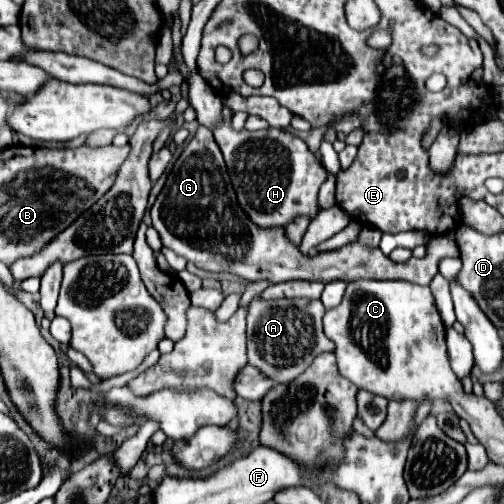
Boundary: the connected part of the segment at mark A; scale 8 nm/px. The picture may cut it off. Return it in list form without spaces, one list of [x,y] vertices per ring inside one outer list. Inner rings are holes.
[[[254,296],[248,306],[248,364],[262,370],[276,384],[292,382],[300,376],[316,354],[334,352],[334,342],[322,330],[322,316],[326,308],[320,300],[308,298],[280,298],[262,300]]]

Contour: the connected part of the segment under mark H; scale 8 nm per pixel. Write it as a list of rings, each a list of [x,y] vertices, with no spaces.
[[[222,118],[222,124],[216,124],[212,132],[224,154],[238,204],[256,226],[288,226],[296,216],[308,216],[310,220],[318,216],[322,210],[318,204],[318,190],[326,180],[326,170],[304,140],[278,128],[256,132],[234,130],[226,118]]]

